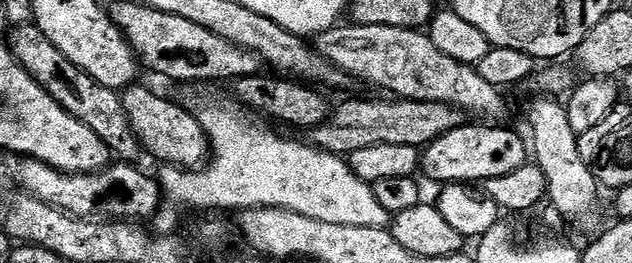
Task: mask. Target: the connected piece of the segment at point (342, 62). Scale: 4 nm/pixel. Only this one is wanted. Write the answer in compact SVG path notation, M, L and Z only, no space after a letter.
M343 23L334 29L326 29L318 34L317 48L326 61L331 61L350 78L357 77L368 81L379 89L388 89L388 94L408 101L432 101L433 103L449 103L464 114L476 113L476 118L503 117L507 109L503 103L500 86L481 79L478 68L457 63L457 59L449 59L445 51L437 51L433 47L430 36L418 29L402 29L401 27L365 27L354 23Z

